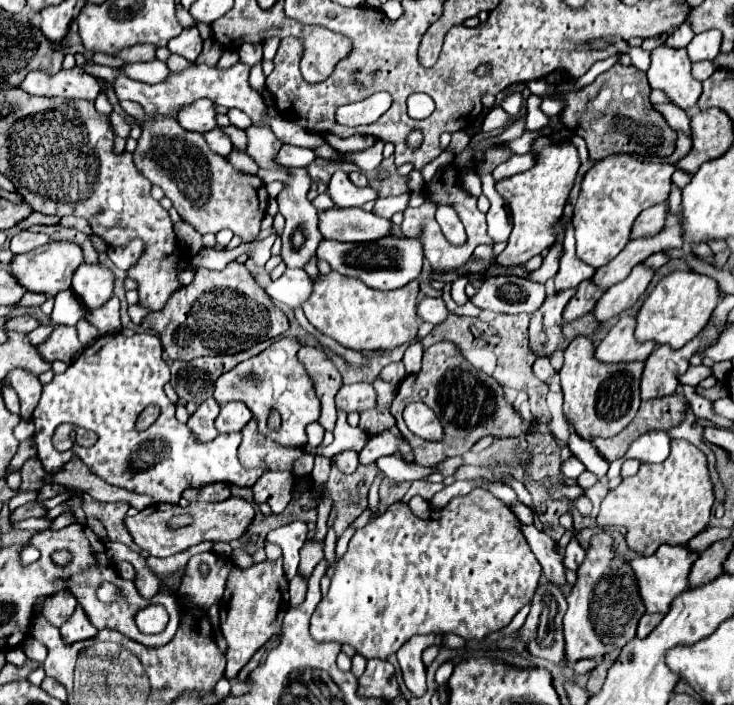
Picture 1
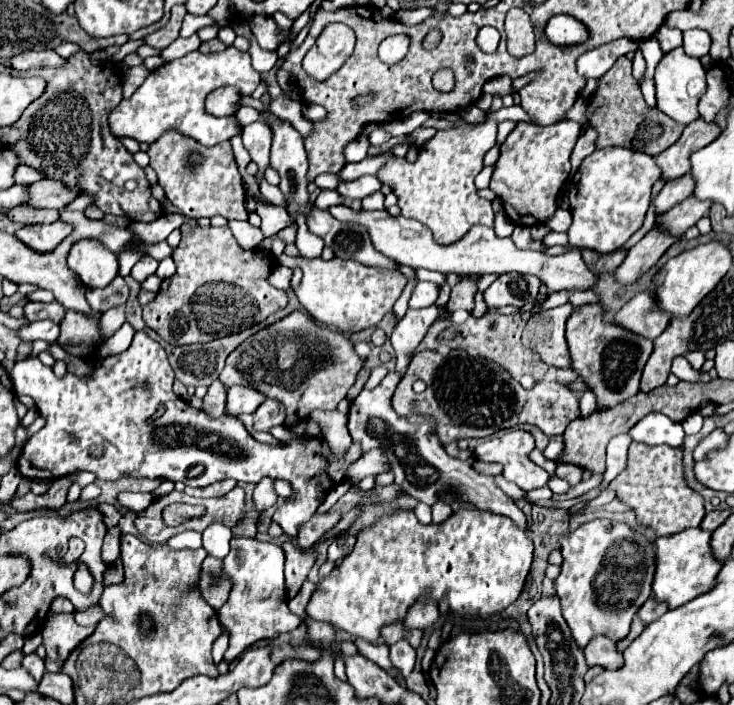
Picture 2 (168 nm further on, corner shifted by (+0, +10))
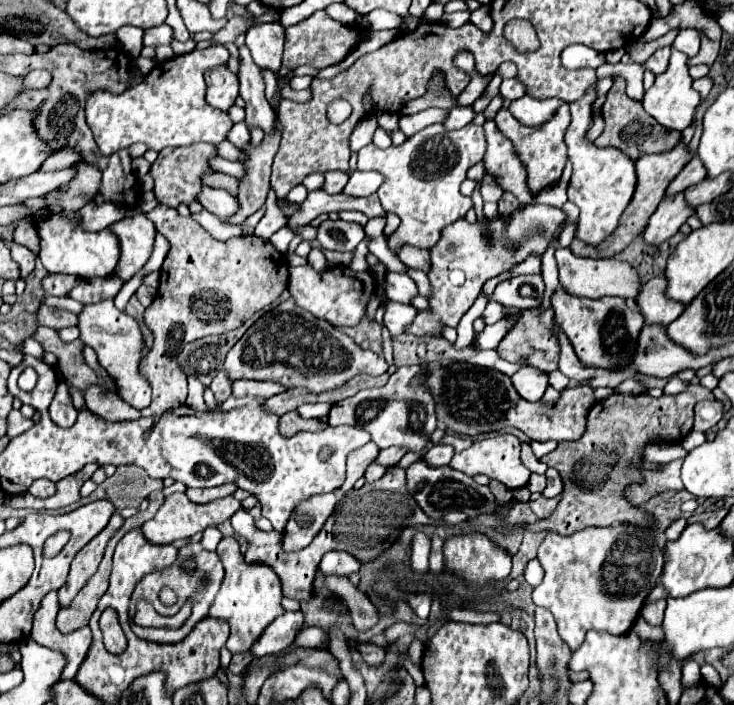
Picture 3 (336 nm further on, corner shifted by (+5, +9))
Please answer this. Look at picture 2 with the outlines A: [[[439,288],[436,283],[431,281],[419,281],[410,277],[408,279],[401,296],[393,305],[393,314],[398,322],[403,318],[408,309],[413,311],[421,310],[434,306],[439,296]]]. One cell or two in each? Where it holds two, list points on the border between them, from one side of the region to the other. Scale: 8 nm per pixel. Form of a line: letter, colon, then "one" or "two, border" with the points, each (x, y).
A: two, border (419, 281), (414, 286), (408, 299), (407, 304), (409, 308)

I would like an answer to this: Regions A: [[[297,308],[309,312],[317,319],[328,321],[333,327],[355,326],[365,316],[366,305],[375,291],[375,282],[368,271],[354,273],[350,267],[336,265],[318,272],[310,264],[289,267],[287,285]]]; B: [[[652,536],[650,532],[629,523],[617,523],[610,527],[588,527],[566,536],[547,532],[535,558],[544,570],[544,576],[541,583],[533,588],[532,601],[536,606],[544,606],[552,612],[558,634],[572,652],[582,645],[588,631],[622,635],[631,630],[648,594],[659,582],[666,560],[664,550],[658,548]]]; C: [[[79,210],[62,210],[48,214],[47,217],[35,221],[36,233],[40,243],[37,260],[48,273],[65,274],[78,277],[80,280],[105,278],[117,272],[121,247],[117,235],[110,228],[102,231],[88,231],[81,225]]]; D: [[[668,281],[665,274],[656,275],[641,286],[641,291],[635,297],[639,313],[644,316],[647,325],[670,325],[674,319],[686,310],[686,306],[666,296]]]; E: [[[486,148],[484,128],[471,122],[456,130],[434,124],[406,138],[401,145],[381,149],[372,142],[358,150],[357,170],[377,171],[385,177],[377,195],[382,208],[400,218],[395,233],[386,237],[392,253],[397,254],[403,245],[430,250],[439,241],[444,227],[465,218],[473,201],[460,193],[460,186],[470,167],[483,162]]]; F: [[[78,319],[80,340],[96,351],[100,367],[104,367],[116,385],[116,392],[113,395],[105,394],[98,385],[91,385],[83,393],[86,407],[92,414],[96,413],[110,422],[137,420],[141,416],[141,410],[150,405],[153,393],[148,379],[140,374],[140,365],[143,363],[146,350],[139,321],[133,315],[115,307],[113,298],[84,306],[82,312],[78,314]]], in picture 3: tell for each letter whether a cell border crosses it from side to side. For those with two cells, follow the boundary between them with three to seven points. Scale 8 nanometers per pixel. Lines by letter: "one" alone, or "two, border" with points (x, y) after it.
A: one
B: one
C: one
D: one
E: one
F: two, border (113, 395), (116, 395), (140, 411)

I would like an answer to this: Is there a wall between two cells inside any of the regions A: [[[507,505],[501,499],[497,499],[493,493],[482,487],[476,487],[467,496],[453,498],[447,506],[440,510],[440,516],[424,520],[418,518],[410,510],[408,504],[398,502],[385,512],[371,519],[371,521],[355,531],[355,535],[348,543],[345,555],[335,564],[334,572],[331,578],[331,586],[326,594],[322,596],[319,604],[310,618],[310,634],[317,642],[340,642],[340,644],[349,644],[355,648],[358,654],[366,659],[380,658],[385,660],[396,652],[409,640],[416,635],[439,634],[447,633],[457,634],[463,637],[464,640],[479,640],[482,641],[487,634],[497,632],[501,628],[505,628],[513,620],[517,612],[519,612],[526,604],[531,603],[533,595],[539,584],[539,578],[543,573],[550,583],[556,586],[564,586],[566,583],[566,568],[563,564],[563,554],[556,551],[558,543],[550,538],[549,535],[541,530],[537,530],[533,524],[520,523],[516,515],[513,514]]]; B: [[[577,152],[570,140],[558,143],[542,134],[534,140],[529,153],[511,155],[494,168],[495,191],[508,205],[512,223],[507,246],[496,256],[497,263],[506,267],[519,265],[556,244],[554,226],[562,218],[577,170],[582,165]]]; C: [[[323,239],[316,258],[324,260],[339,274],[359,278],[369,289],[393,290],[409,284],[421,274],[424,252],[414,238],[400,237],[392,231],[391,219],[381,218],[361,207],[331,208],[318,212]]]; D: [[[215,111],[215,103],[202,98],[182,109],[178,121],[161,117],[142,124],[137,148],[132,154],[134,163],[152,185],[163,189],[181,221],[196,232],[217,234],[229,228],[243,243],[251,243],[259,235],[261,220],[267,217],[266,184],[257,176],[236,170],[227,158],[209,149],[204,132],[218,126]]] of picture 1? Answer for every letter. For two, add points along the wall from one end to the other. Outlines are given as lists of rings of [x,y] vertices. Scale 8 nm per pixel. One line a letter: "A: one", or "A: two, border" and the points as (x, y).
A: two, border (521, 523), (520, 531), (530, 551), (540, 565), (542, 572)
B: two, border (530, 151), (534, 161), (528, 169), (505, 179), (500, 179), (495, 183)
C: two, border (393, 235), (358, 242), (323, 239)
D: two, border (178, 121), (187, 130), (203, 133)

